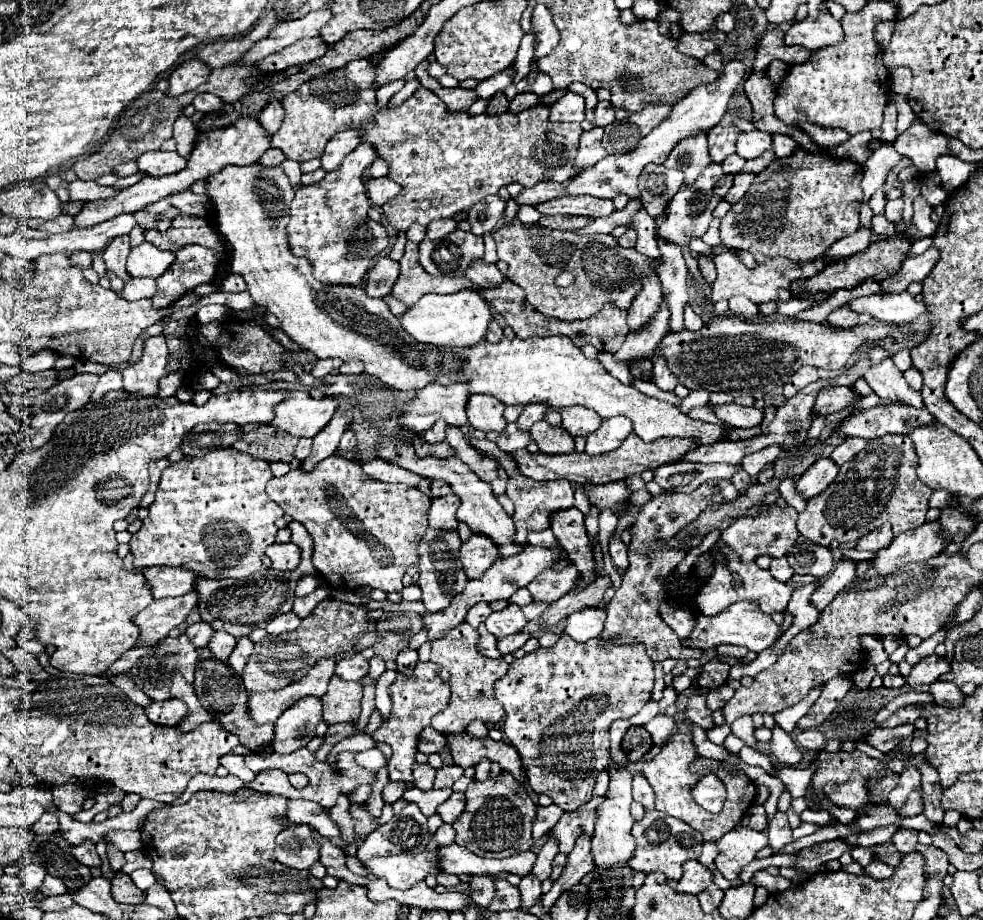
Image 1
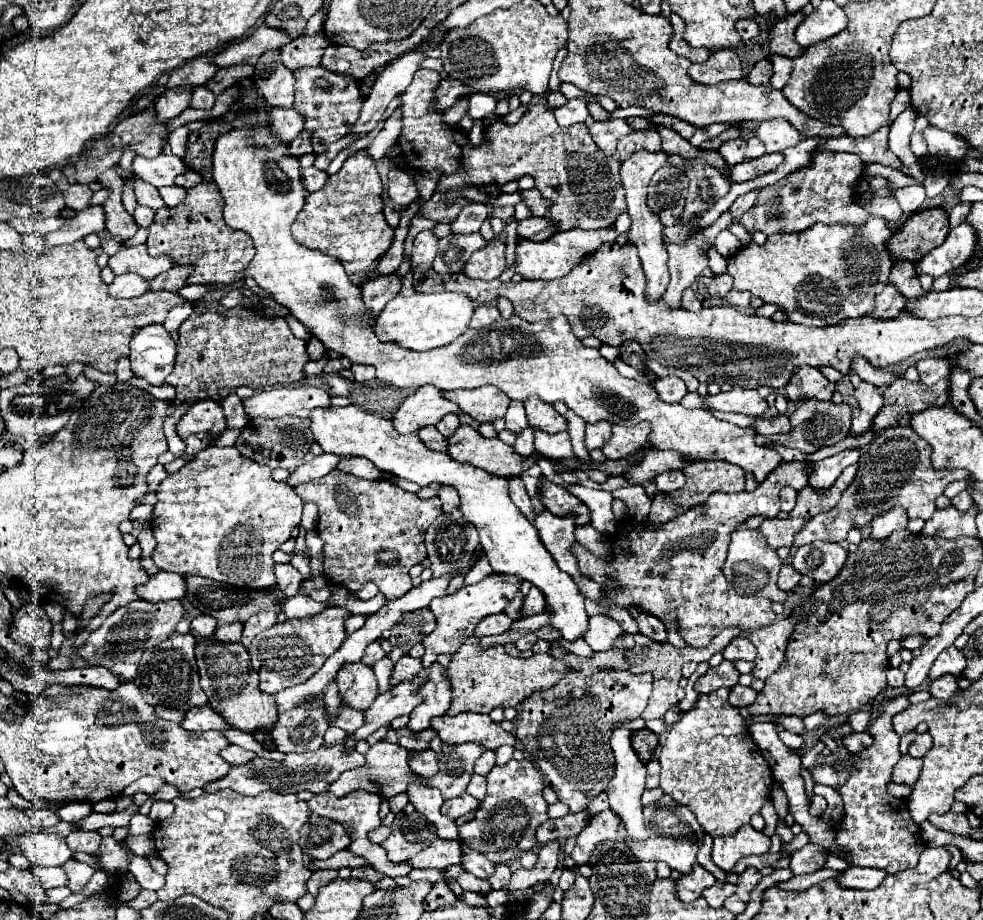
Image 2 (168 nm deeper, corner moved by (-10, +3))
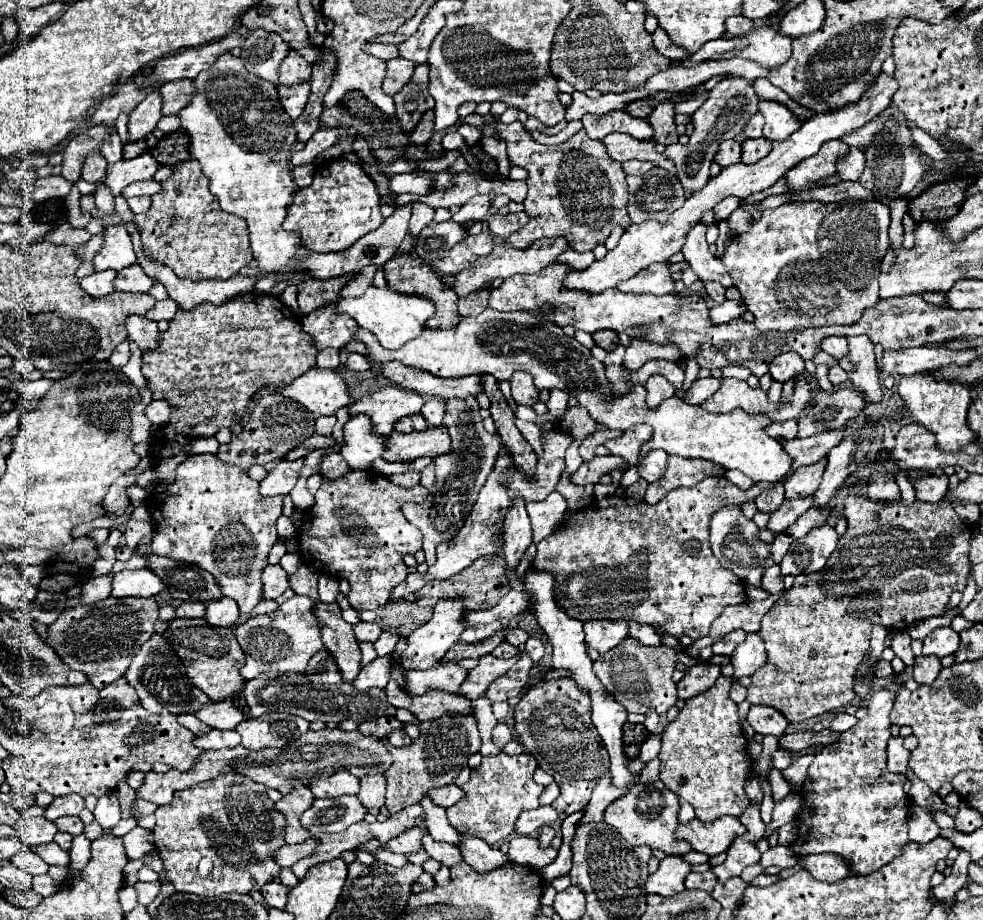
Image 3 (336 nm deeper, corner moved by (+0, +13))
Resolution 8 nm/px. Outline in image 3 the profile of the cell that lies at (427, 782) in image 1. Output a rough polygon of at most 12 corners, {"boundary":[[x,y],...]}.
{"boundary":[[405,731],[387,737],[393,747],[409,747],[413,739]]}

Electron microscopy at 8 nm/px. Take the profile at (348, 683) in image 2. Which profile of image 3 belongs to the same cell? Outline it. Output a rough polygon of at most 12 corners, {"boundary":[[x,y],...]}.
{"boundary":[[317,603],[323,643],[343,681],[361,671],[361,649],[337,603]]}

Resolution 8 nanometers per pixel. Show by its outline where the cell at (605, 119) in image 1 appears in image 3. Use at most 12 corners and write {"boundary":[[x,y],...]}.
{"boundary":[[673,103],[657,105],[647,123],[655,143],[677,141]]}

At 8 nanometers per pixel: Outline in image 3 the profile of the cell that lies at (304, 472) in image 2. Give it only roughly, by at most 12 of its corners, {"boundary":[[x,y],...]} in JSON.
{"boundary":[[305,457],[281,459],[261,481],[261,495],[289,495]]}

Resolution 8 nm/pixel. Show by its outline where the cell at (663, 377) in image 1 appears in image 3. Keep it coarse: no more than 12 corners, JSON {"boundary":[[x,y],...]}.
{"boundary":[[663,375],[645,383],[647,405],[659,407],[675,395],[675,387]]}

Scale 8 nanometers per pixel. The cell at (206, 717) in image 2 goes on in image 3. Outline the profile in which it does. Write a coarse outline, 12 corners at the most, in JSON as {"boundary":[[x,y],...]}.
{"boundary":[[207,703],[195,717],[213,729],[245,721],[235,703]]}

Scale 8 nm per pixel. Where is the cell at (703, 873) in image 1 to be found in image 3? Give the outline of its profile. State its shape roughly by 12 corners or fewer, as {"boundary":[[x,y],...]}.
{"boundary":[[665,857],[647,879],[647,893],[671,897],[685,889],[691,865]]}

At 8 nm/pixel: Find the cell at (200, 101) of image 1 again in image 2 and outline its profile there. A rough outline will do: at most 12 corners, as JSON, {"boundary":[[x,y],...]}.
{"boundary":[[193,87],[189,107],[211,109],[215,95],[207,87]]}

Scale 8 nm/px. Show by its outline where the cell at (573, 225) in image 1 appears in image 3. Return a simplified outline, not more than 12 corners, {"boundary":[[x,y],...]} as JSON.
{"boundary":[[527,213],[489,215],[493,235],[505,239],[527,225]]}

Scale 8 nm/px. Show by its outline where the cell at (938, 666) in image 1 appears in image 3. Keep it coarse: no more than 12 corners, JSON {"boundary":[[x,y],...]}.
{"boundary":[[941,627],[923,639],[923,655],[947,657],[959,635]]}

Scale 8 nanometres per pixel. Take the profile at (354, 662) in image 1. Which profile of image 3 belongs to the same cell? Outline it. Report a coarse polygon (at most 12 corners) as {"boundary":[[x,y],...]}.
{"boundary":[[363,621],[353,627],[357,641],[379,639],[381,627]]}

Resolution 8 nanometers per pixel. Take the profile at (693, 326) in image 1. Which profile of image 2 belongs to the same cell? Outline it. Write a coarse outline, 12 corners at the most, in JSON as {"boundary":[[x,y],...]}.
{"boundary":[[691,289],[683,291],[681,307],[701,311],[701,301]]}

